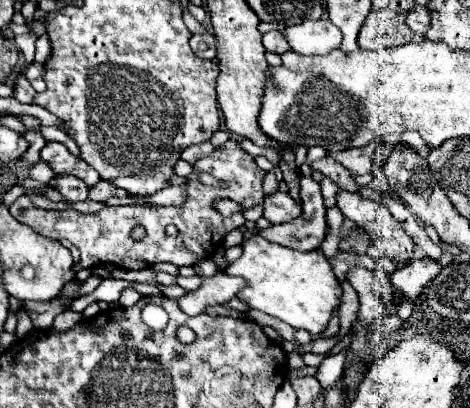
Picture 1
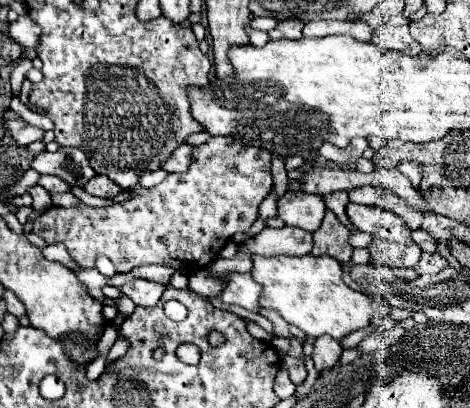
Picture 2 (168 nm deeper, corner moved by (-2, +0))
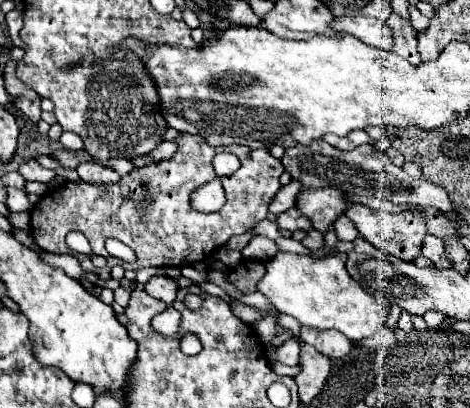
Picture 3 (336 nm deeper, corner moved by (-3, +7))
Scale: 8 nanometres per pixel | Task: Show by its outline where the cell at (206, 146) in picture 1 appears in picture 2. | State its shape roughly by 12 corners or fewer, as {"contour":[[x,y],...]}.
{"contour":[[182,144],[164,162],[166,172],[186,172],[192,144]]}

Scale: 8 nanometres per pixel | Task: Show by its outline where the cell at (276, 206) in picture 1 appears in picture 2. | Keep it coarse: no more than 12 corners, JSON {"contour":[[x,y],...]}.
{"contour":[[286,192],[278,216],[288,226],[316,232],[324,220],[322,196]]}

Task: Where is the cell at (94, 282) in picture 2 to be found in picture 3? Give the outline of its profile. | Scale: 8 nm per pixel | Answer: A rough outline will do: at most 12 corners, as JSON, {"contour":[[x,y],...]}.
{"contour":[[39,255],[53,269],[69,277],[81,279],[85,273],[73,255]]}

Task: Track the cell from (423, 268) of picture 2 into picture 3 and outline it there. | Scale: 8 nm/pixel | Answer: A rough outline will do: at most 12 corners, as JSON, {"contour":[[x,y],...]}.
{"contour":[[427,235],[421,253],[439,269],[453,267],[445,243]]}

